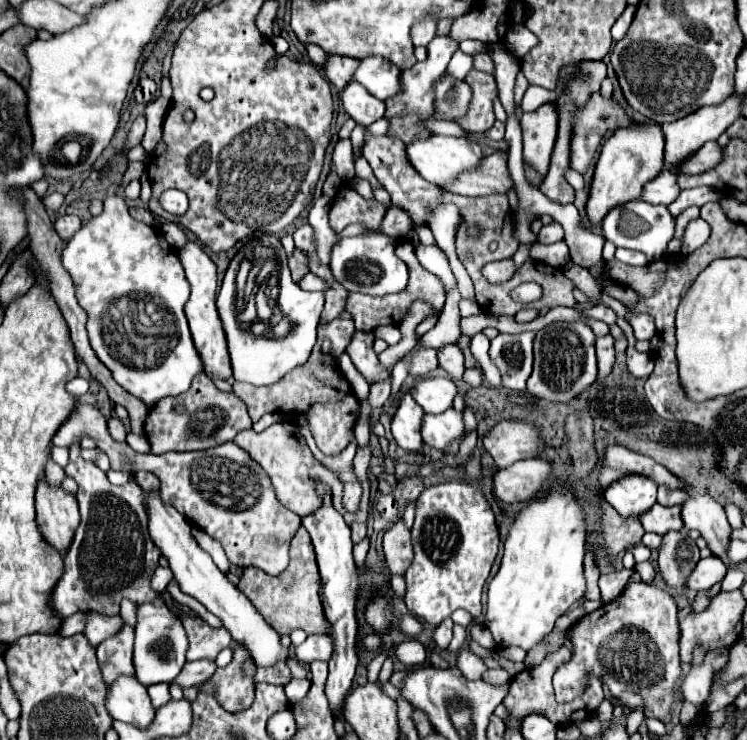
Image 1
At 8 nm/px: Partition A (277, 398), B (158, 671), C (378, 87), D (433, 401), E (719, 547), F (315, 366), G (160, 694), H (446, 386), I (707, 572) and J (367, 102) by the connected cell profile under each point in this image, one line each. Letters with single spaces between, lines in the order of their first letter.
A F
B
C
D H
E
G
I
J

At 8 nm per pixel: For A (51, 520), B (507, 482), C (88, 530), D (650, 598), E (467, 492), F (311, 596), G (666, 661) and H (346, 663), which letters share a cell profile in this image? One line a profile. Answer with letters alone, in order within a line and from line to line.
A
B
C
D G
E
F
H

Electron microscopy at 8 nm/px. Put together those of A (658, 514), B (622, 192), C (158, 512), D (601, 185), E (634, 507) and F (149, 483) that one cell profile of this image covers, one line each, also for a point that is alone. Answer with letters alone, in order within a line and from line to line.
A
B D
C
E
F

